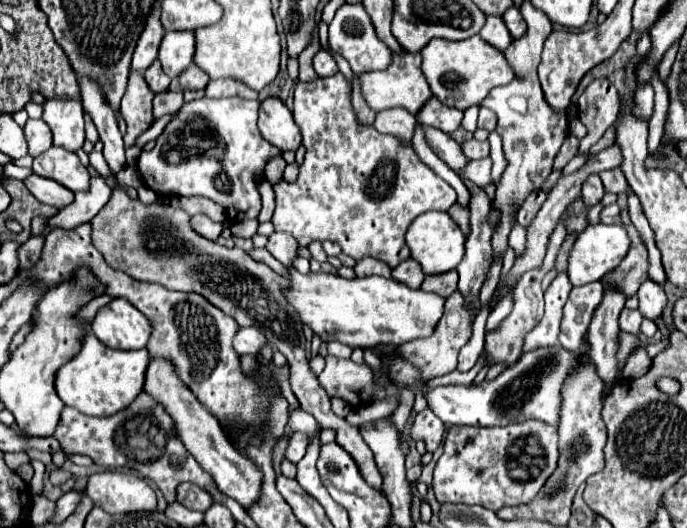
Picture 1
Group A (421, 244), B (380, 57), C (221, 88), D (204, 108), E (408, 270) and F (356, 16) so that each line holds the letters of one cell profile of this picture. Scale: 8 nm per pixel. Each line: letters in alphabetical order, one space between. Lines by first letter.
A
B F
C
D
E

